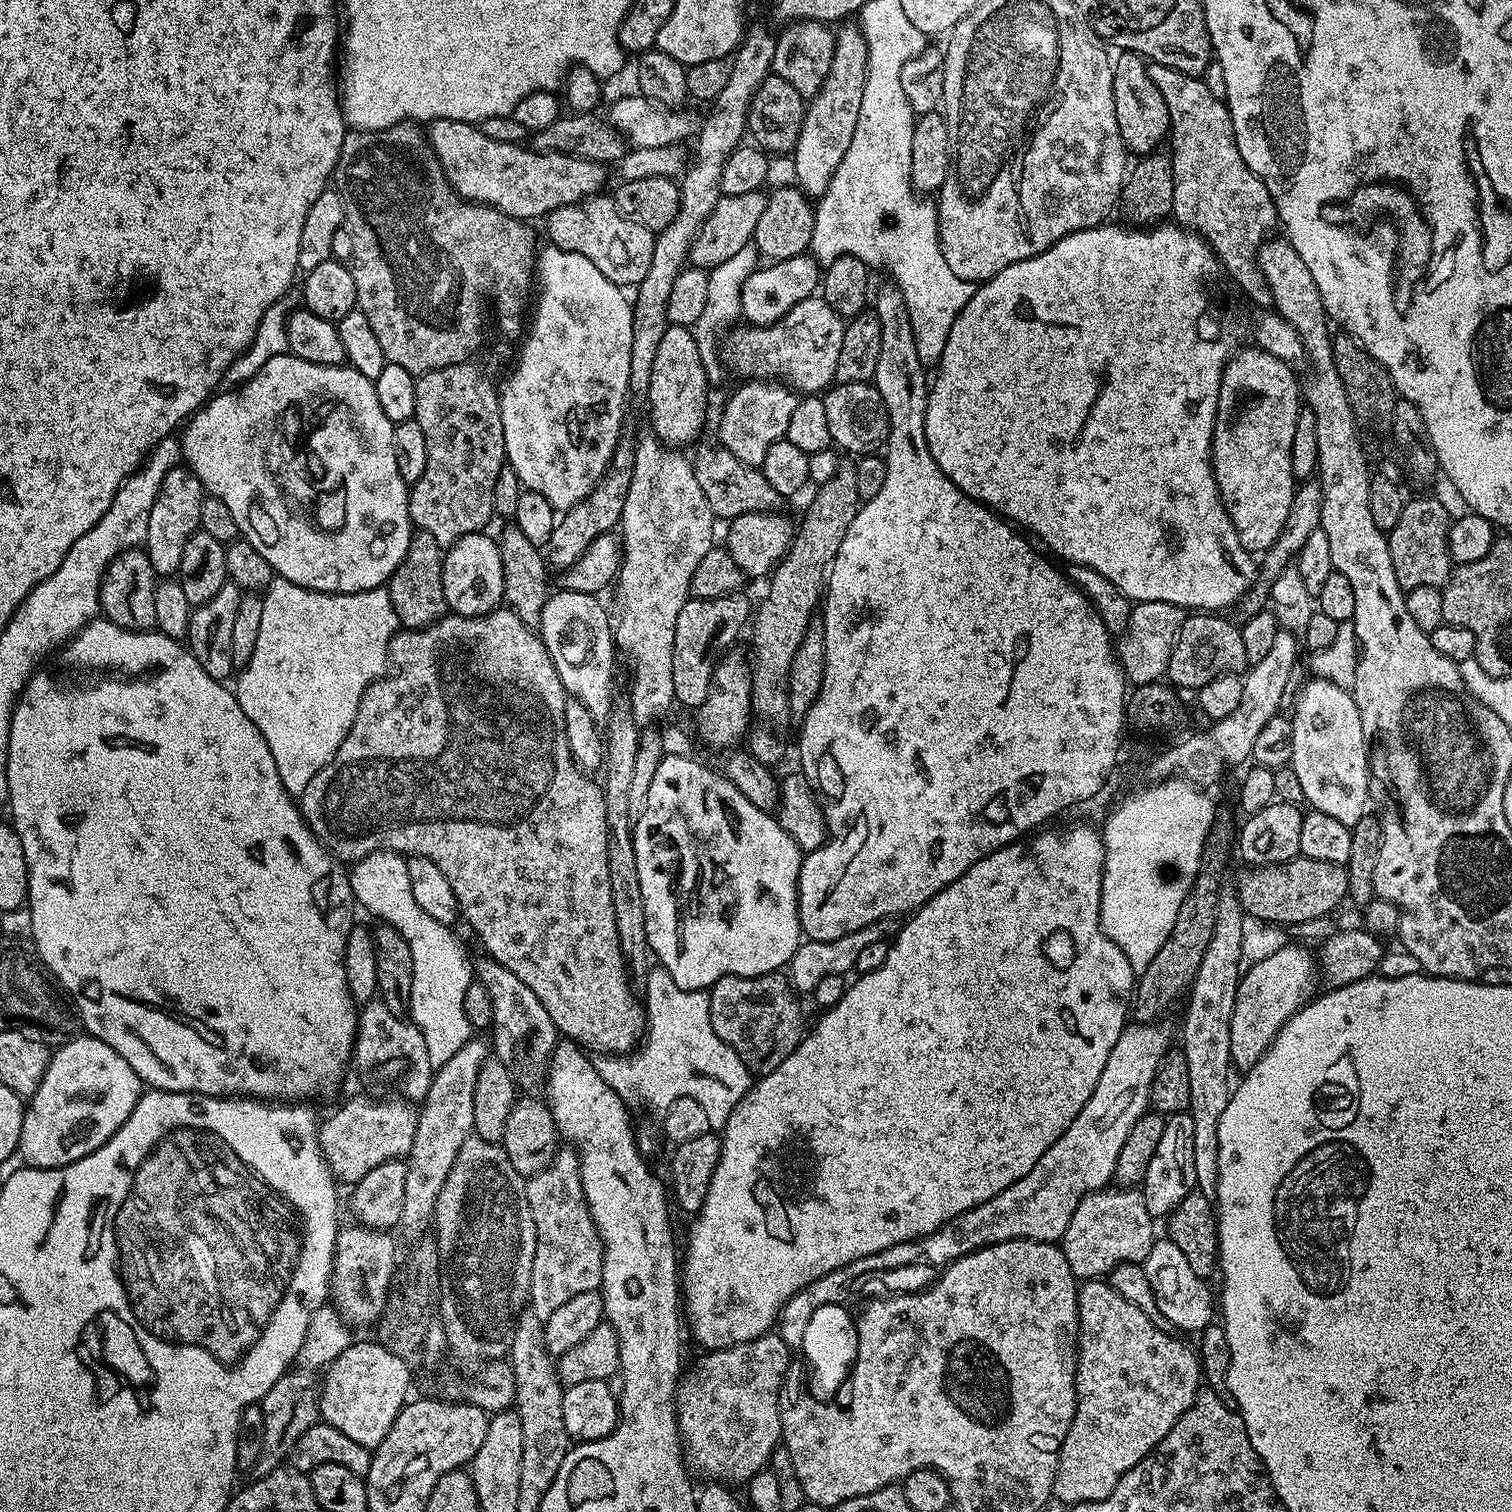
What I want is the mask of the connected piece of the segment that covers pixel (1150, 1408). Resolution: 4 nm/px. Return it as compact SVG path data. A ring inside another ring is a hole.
M1093 1278L1083 1281L1079 1285L1076 1297L1078 1298L1078 1314L1080 1322L1078 1325L1078 1351L1076 1354L1076 1413L1070 1422L1070 1430L1064 1439L1064 1445L1060 1447L1060 1461L1056 1467L1056 1477L1052 1487L1053 1497L1061 1500L1066 1506L1075 1506L1094 1502L1106 1498L1118 1486L1122 1474L1126 1474L1142 1458L1146 1458L1156 1449L1158 1442L1170 1434L1174 1422L1190 1410L1190 1406L1196 1401L1196 1395L1199 1394L1202 1387L1202 1373L1200 1370L1200 1358L1195 1347L1183 1344L1179 1340L1181 1337L1167 1336L1169 1333L1165 1329L1159 1328L1150 1320L1150 1318L1139 1309L1134 1302L1127 1301L1122 1294L1116 1293L1108 1282L1100 1278Z

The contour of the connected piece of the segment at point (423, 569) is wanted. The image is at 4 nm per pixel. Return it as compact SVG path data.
M417 531L410 542L410 550L406 550L406 558L386 585L390 602L394 602L394 610L405 629L427 628L435 620L441 620L449 611L446 594L442 590L443 565L444 552L441 544L434 542L430 534Z

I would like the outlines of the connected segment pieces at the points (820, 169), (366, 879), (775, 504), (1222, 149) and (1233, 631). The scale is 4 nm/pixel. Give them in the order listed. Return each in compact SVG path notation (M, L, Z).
M855 27L852 28L836 32L830 74L818 94L807 101L802 134L791 157L792 168L796 171L795 183L809 198L819 198L828 189L834 170L838 170L838 162L842 162L850 146L850 138L854 138L854 126L858 126L858 110L862 110L862 90L868 73L868 47L863 35Z
M372 852L366 859L359 861L358 866L348 872L348 881L352 887L352 899L368 912L373 912L383 923L394 926L402 938L410 946L412 959L412 985L410 986L410 1019L412 1023L422 1030L422 1038L426 1038L426 1054L430 1054L433 1069L441 1068L466 1042L473 1039L474 1029L472 1023L466 1018L466 988L474 979L473 961L468 961L468 954L460 945L458 937L452 933L453 929L442 922L434 922L422 906L418 906L414 893L410 890L410 870L407 859L401 853L395 852L393 856L375 856Z
M713 444L702 445L694 455L698 486L702 486L706 502L710 502L713 517L731 518L747 512L771 512L781 507L779 504L782 504L782 497L778 490L774 490L774 486L770 486L770 482L766 482L759 467L743 464L737 456L730 454L722 446Z
M1148 64L1148 73L1158 86L1170 114L1170 155L1172 157L1172 181L1174 182L1174 202L1171 219L1181 228L1199 233L1208 247L1212 249L1219 265L1225 268L1233 282L1246 294L1247 298L1260 310L1273 305L1273 294L1259 267L1259 252L1262 244L1269 237L1268 230L1277 223L1278 217L1270 192L1266 184L1242 160L1238 152L1236 135L1229 110L1223 100L1210 93L1201 77L1187 76L1173 68L1161 64Z
M1220 614L1185 615L1182 626L1178 630L1178 638L1172 647L1170 662L1168 663L1166 673L1167 679L1171 681L1177 689L1192 688L1191 690L1199 690L1202 686L1206 686L1206 682L1210 682L1214 677L1222 675L1224 672L1240 674L1249 667L1246 650L1242 647L1242 634L1240 633L1239 627L1237 627L1235 623L1232 625L1230 621L1223 620L1222 617L1223 615Z

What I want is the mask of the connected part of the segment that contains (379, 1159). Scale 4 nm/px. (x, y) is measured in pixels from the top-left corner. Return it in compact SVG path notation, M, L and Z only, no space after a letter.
M352 1096L345 1102L344 1108L319 1121L320 1149L329 1170L341 1185L354 1186L366 1178L374 1166L407 1157L410 1146L414 1146L418 1108L407 1099L396 1099L400 1100L371 1100L368 1096Z

